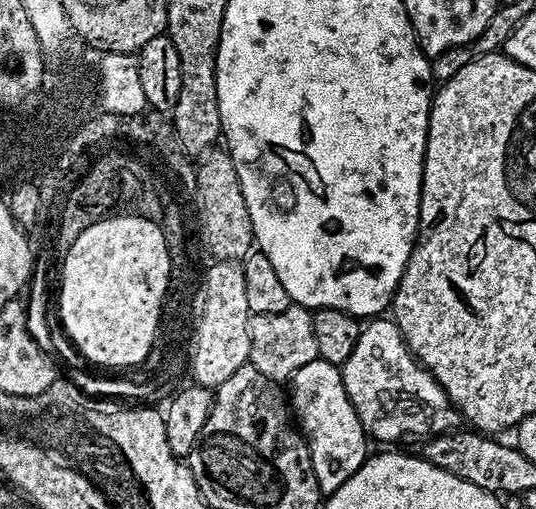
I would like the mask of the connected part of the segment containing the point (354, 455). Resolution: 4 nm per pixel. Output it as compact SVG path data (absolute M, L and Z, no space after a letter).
M317 359L309 362L309 366L301 366L291 377L289 387L289 404L311 450L313 474L317 474L320 493L336 492L369 456L369 437L357 418L357 410L353 410L353 402L349 402L349 394L345 394L342 371Z

